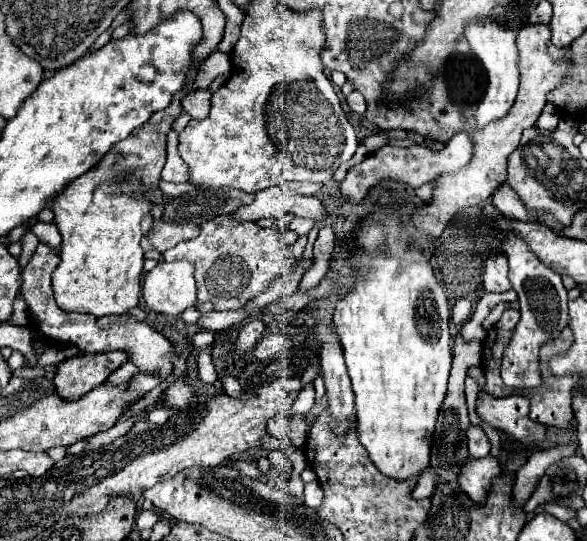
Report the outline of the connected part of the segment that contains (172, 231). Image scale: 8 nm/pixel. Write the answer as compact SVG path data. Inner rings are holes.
M159 219L153 223L149 231L149 243L153 249L163 253L181 241L195 239L197 235L199 235L199 225L195 223L169 223L165 219Z

